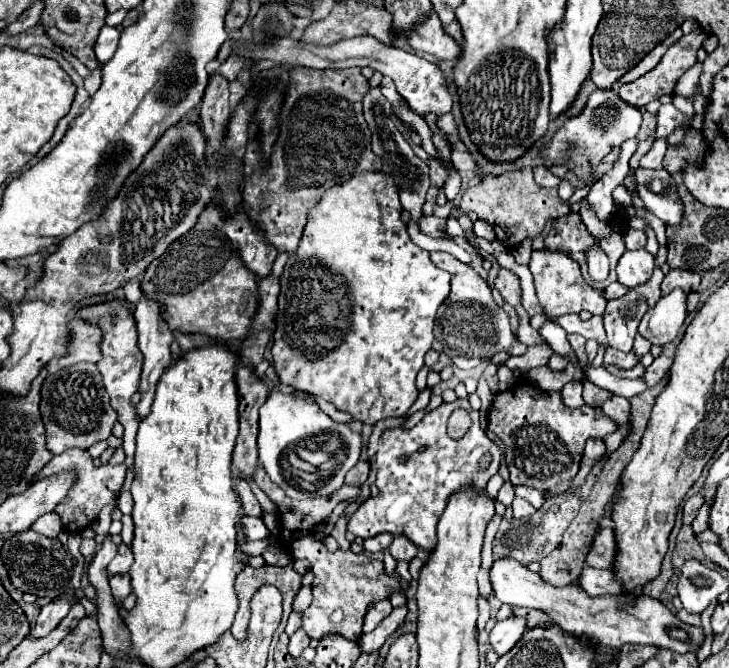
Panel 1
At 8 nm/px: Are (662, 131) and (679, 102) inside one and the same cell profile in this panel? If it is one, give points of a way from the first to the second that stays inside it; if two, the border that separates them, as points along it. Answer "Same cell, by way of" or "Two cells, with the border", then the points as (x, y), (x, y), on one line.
Two cells, with the border (672, 103), (677, 109), (679, 109), (679, 111), (682, 111), (682, 114), (684, 114), (687, 121)

